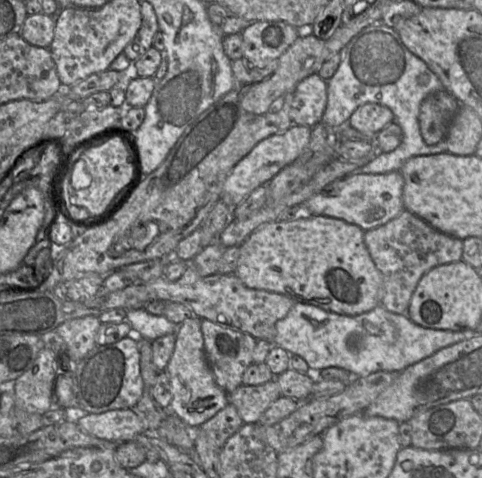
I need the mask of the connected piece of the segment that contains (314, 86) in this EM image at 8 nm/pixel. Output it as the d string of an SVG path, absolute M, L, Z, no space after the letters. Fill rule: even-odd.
M318 73L298 83L290 107L293 125L313 127L322 121L327 105L327 81Z

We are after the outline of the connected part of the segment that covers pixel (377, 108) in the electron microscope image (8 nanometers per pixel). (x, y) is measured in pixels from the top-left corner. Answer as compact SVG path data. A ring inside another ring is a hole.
M367 103L352 113L348 124L364 134L377 134L393 121L394 114L388 107Z

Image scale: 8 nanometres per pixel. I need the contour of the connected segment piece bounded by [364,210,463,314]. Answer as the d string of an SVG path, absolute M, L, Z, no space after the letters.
M402 211L386 224L367 230L364 243L382 274L381 305L396 314L406 314L421 277L434 267L462 260L463 240L442 233L409 211Z

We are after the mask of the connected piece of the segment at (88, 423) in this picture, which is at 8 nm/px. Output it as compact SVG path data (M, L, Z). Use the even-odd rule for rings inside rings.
M133 408L89 413L79 418L77 424L88 434L118 443L132 441L137 435L147 432Z

